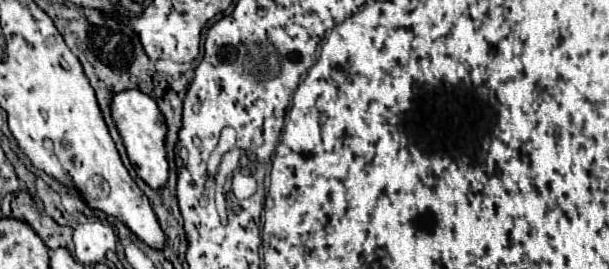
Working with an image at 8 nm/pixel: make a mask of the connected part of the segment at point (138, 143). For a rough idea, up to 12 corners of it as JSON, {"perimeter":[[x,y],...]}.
{"perimeter":[[138,89],[112,97],[112,117],[138,177],[168,183],[164,115]]}

